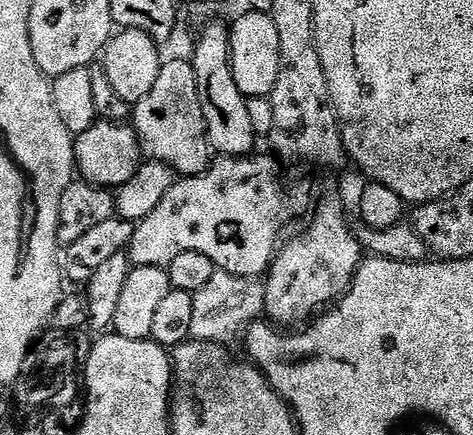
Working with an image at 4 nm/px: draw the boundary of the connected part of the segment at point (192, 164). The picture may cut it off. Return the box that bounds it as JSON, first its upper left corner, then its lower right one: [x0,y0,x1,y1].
[130,58,210,176]

